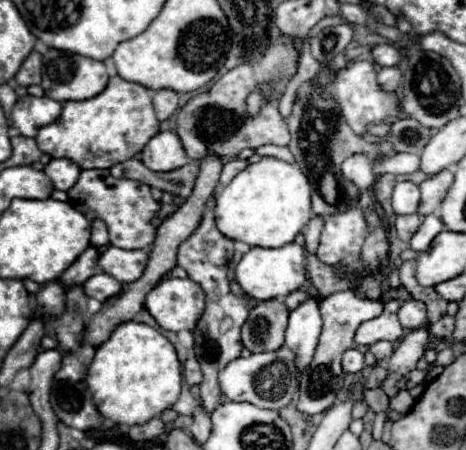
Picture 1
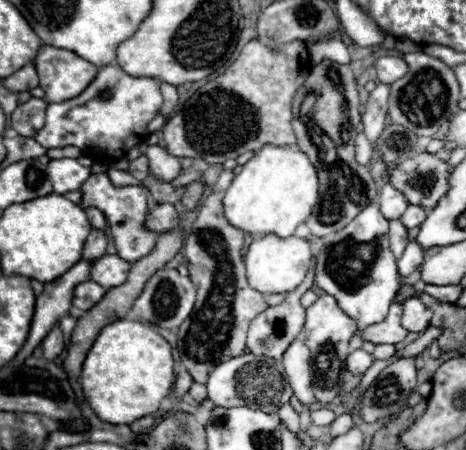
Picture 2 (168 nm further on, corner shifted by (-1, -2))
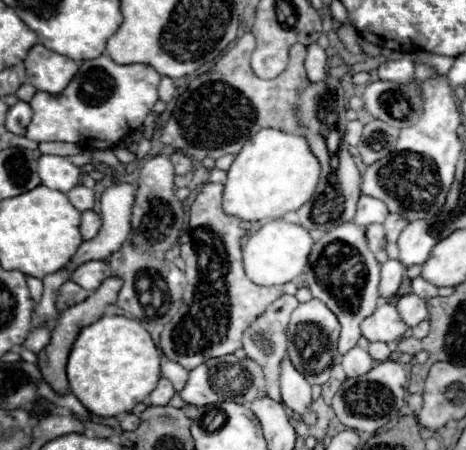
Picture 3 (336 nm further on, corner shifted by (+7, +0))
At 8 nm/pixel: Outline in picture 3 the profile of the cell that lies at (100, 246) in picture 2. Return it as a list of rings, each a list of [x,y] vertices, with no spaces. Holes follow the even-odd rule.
[[[92,210],[82,212],[80,234],[82,234],[82,238],[84,238],[84,240],[92,240],[92,238],[98,234],[100,226],[102,226],[102,220],[98,218],[98,214],[96,214],[96,212],[92,212]]]

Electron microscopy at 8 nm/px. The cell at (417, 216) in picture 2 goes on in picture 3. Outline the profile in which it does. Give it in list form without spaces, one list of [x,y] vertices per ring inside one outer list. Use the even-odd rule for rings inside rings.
[[[390,214],[390,216],[386,218],[386,222],[384,222],[388,242],[396,242],[396,240],[398,240],[398,236],[400,236],[400,232],[404,230],[404,226],[406,226],[406,224],[408,224],[408,222],[406,222],[400,214]]]

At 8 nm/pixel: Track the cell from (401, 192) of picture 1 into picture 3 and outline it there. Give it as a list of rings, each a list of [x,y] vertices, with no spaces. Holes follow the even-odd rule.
[[[362,196],[360,202],[358,202],[358,212],[354,216],[354,222],[362,224],[362,226],[374,224],[374,222],[382,224],[388,214],[390,212],[384,206],[384,202],[380,202],[378,198],[372,198],[372,196]]]

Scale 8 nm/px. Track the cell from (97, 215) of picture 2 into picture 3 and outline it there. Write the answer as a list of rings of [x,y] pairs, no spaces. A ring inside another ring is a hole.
[[[76,186],[68,192],[68,200],[72,202],[72,206],[78,210],[78,212],[86,212],[86,210],[92,210],[94,208],[94,192],[86,186]]]

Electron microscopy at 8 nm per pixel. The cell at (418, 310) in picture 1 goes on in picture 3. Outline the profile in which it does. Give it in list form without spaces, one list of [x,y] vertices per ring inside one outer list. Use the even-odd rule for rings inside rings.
[[[406,294],[402,298],[398,298],[396,302],[398,306],[398,314],[400,318],[406,322],[406,326],[414,328],[418,322],[422,322],[424,318],[428,318],[428,308],[426,302],[422,298],[418,298],[416,294]]]

